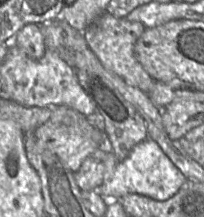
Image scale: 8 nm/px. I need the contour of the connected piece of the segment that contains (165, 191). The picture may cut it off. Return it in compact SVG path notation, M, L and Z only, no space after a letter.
M150 139L137 144L127 158L118 161L104 176L98 193L107 200L118 200L127 194L139 194L156 201L165 201L174 196L187 179Z

